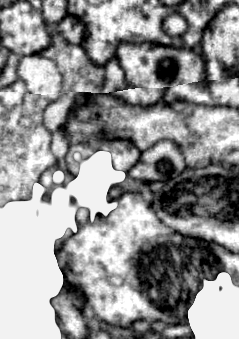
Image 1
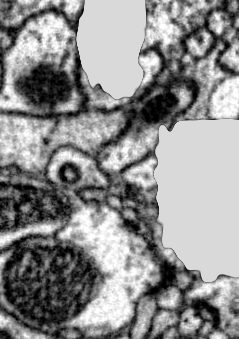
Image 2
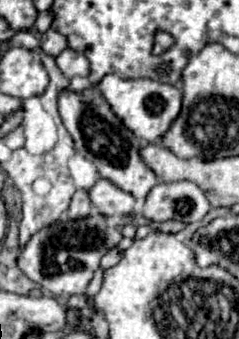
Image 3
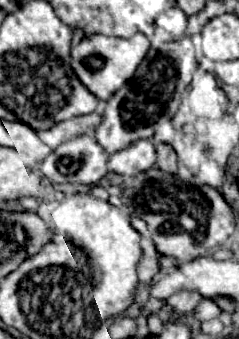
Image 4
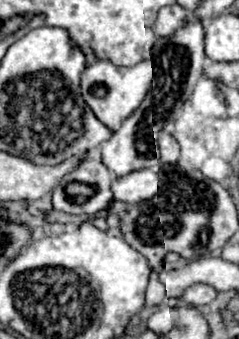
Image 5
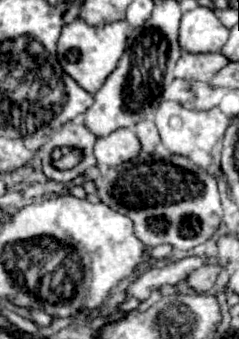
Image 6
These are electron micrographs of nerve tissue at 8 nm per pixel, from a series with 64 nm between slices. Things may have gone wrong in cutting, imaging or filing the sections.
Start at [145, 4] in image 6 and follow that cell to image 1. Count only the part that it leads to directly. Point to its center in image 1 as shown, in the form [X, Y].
[69, 28]

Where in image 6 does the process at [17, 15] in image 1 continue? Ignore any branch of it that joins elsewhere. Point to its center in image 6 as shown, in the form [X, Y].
[201, 30]

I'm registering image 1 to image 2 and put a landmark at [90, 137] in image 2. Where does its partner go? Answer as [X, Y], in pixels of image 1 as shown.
[146, 127]

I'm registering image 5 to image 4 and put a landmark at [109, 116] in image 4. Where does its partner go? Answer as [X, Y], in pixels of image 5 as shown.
[115, 147]

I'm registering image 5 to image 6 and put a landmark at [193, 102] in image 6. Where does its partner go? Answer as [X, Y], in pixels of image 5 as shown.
[214, 112]

